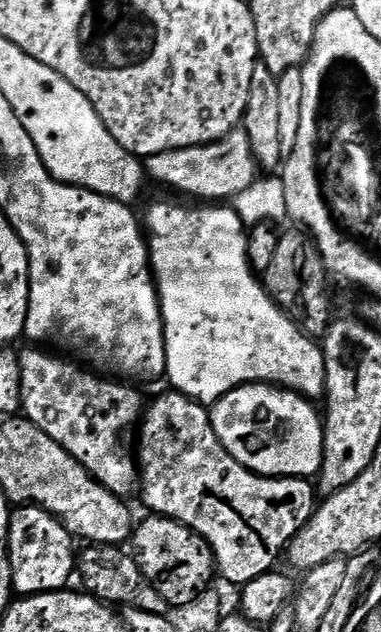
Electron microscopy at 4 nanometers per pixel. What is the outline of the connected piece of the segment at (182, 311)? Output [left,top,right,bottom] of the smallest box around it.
[144,201,326,403]

